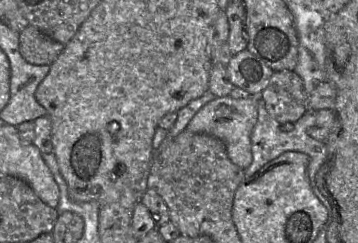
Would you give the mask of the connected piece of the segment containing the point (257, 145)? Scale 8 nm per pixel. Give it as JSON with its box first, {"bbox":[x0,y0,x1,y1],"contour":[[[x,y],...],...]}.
{"bbox":[244,101,326,188],"contour":[[[259,101],[257,122],[250,135],[252,162],[244,169],[245,178],[252,177],[259,171],[261,167],[263,167],[269,161],[277,158],[282,153],[286,151],[297,151],[305,153],[309,157],[307,175],[313,188],[315,186],[315,178],[318,166],[321,160],[326,160],[326,156],[324,155],[324,153],[326,153],[325,142],[312,138],[306,132],[307,128],[314,122],[314,112],[315,111],[308,109],[306,113],[296,122],[286,123],[283,125],[272,118],[265,109],[263,102]]]}

